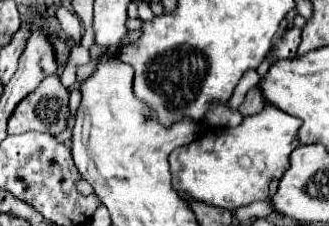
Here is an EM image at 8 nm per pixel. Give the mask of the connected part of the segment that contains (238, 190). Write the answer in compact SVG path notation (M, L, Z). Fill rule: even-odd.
M271 103L263 111L245 117L233 129L211 129L193 143L175 149L169 155L173 187L179 195L187 193L197 201L205 201L223 209L237 209L269 197L269 183L281 179L289 167L289 153L299 145L297 129L301 119L287 115Z

